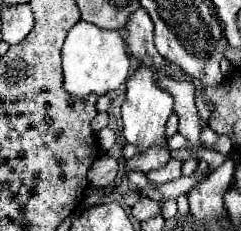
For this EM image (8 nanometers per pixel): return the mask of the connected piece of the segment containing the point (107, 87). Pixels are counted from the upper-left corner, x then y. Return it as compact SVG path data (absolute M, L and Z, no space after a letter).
M79 20L67 34L63 44L63 88L73 98L87 98L89 94L109 94L117 90L129 74L129 56L125 52L125 42L119 30L103 30L95 24Z

